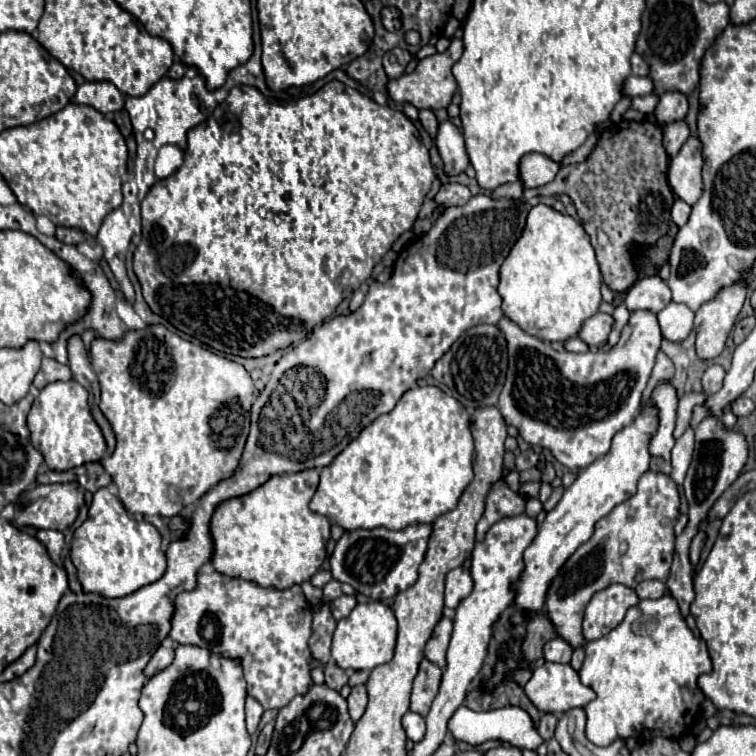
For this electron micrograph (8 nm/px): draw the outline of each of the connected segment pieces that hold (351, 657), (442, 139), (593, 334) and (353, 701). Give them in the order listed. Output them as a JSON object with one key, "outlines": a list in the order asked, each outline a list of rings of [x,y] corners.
{"outlines":[[[[364,602],[342,620],[338,620],[332,638],[332,658],[344,670],[372,670],[378,664],[392,660],[396,644],[396,616],[390,606],[382,602]]],[[[448,120],[440,124],[438,136],[436,136],[436,148],[444,162],[444,172],[448,176],[458,176],[468,166],[468,154],[464,150],[464,138],[460,130]]],[[[594,314],[590,316],[588,320],[584,320],[580,332],[578,332],[578,338],[582,342],[586,342],[588,346],[604,346],[606,344],[606,338],[608,338],[608,332],[612,328],[612,316],[608,314]]],[[[364,684],[354,686],[352,692],[350,692],[350,696],[348,696],[348,710],[350,710],[350,716],[352,716],[354,722],[358,722],[358,718],[364,714],[366,704],[368,704],[366,686],[364,686]]]]}

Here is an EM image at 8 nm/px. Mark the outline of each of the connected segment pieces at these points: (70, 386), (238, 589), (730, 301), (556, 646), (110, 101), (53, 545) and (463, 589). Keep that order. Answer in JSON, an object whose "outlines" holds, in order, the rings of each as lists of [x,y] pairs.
{"outlines":[[[[76,380],[48,384],[36,396],[28,414],[30,440],[42,452],[50,470],[64,472],[86,462],[96,462],[106,452],[106,440],[88,408],[88,390]]],[[[209,562],[199,570],[196,588],[178,594],[174,600],[170,638],[178,644],[194,644],[200,648],[208,648],[210,652],[216,654],[242,658],[244,680],[248,682],[248,694],[254,696],[266,710],[282,708],[284,704],[288,704],[288,700],[308,692],[308,688],[312,686],[310,668],[316,666],[318,662],[314,662],[308,652],[310,634],[312,634],[312,608],[298,584],[286,590],[262,588],[256,582],[224,576]]],[[[736,282],[720,290],[712,302],[698,308],[694,318],[698,358],[712,360],[724,350],[726,338],[732,326],[736,324],[744,298],[746,298],[746,290],[742,282]]],[[[554,638],[548,644],[544,644],[544,658],[548,662],[570,664],[570,656],[572,656],[572,648],[562,638]]],[[[84,82],[74,96],[76,104],[86,104],[102,114],[124,108],[124,94],[112,82]]],[[[38,530],[36,538],[46,546],[54,564],[62,566],[62,548],[64,548],[64,534],[58,530]]],[[[454,568],[446,574],[446,588],[444,588],[444,606],[456,608],[460,600],[464,600],[472,592],[472,578],[466,568]]]]}

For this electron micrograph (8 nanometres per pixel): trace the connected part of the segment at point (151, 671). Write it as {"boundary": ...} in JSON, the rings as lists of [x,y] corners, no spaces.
{"boundary":[[[162,644],[162,646],[154,652],[154,656],[150,658],[150,662],[148,662],[146,670],[144,670],[146,678],[152,678],[156,672],[164,670],[166,666],[170,666],[172,660],[174,660],[174,648],[168,646],[168,644]]]}

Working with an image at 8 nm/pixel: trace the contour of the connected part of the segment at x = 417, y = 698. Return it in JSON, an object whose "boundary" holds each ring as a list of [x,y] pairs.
{"boundary":[[[422,660],[418,674],[414,678],[414,688],[412,688],[412,698],[410,698],[410,710],[426,716],[428,708],[432,704],[432,700],[436,698],[438,686],[440,686],[440,678],[442,678],[442,670],[432,664],[430,660]]]}

